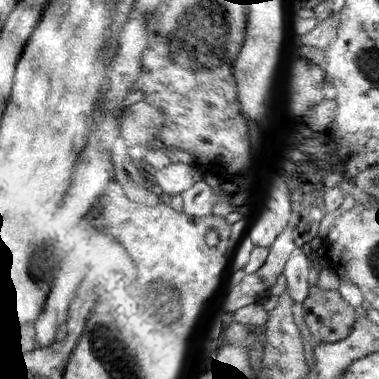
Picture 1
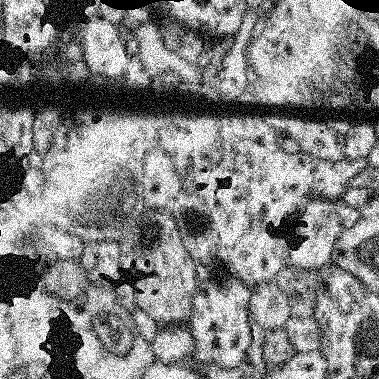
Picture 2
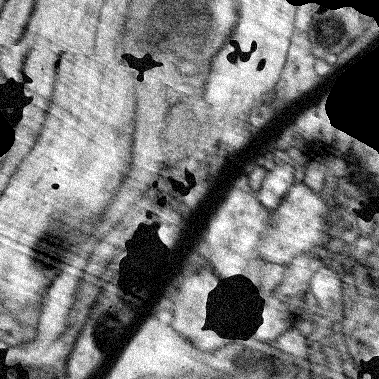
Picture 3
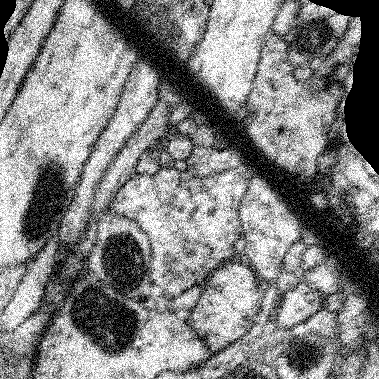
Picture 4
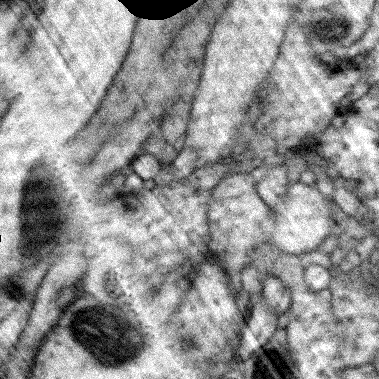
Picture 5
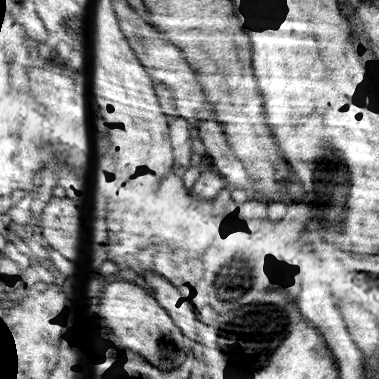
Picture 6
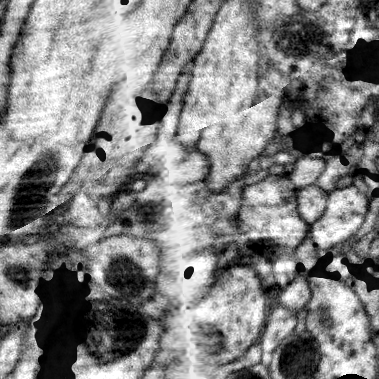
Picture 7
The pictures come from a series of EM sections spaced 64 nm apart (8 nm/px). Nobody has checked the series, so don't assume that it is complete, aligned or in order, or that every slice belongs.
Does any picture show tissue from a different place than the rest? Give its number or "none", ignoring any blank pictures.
2

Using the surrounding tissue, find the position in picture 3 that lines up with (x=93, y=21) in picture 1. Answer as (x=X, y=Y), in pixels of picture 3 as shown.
(x=77, y=8)

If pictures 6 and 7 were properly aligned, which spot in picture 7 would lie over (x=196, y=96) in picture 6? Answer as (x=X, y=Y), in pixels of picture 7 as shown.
(x=157, y=78)

